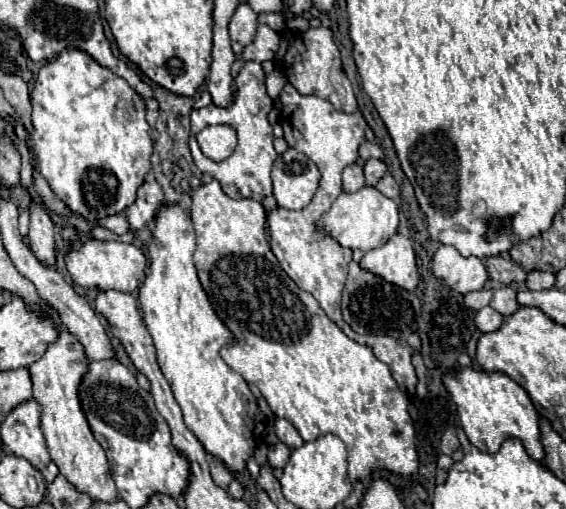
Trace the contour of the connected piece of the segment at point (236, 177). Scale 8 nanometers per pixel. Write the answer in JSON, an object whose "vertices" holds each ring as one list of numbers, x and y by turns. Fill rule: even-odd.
{"vertices":[[246,62,240,70,240,74,236,76,236,94,234,100,228,108,218,108,216,104,210,104,200,109,192,111,192,130,190,130,190,152,194,158,194,164,200,168,200,172,216,178,222,184,222,190,234,198,252,198,256,202,262,202,266,196,272,194,272,178,270,178,270,170,272,164,276,160,276,150,274,150,274,136,272,136,272,126,268,124,266,116,272,110,274,102,272,98,266,94,266,86,264,86,264,72,260,68,258,62],[210,124,228,124,232,128,236,128,238,134,238,146,236,152,214,164,212,160,208,160,206,156,198,154,198,144,196,144,196,134]]}

